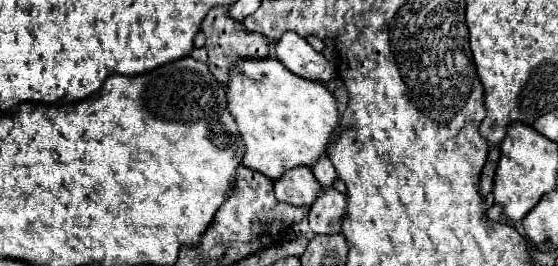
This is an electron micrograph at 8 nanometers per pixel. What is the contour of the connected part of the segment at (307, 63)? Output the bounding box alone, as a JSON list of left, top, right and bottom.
[276,31,334,81]

